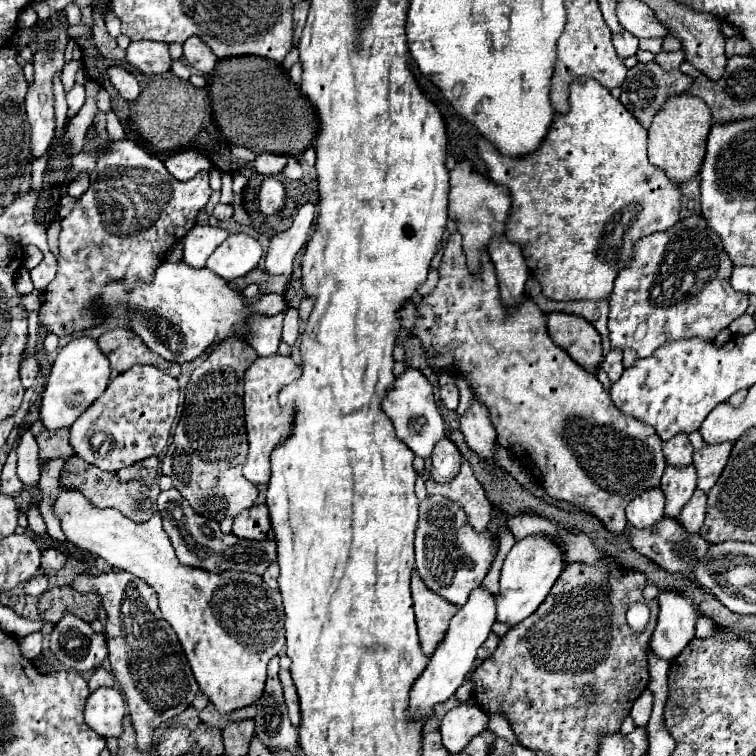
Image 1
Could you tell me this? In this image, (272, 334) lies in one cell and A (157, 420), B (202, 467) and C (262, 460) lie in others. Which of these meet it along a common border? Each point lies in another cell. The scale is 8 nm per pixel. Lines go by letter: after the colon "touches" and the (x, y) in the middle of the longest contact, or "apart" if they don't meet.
A: apart
B: touches (252, 347)
C: touches (268, 355)

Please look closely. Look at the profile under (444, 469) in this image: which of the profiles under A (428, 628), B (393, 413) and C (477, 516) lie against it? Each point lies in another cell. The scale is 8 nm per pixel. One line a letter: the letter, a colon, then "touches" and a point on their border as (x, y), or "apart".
A: apart
B: touches (435, 444)
C: touches (449, 480)

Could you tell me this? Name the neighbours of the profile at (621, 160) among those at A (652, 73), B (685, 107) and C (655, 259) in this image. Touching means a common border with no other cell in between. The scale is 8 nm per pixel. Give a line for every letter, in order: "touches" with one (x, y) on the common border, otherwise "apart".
A: touches (632, 114)
B: touches (656, 165)
C: touches (634, 253)

